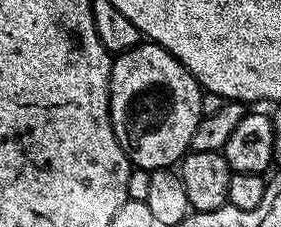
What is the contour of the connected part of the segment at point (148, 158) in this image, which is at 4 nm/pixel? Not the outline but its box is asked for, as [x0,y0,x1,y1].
[109,41,203,172]

